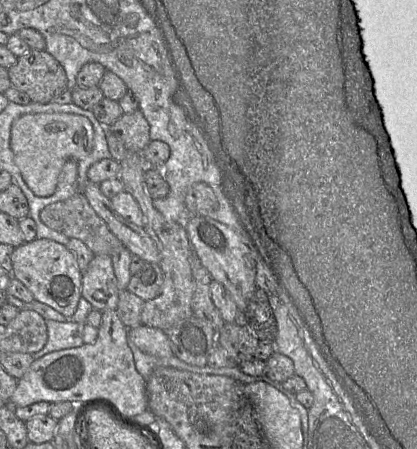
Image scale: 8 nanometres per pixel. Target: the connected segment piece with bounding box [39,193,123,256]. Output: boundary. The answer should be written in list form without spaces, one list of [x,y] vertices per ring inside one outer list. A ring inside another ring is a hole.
[[[83,193],[75,194],[64,201],[55,202],[45,206],[40,211],[40,220],[49,228],[67,236],[68,238],[76,238],[81,240],[94,255],[111,254],[123,244],[110,231],[105,221],[98,216],[91,207]]]

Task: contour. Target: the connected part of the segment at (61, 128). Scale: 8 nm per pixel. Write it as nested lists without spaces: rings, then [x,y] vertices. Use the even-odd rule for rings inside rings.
[[[69,113],[25,114],[16,119],[11,128],[10,146],[14,162],[31,189],[39,197],[52,195],[58,177],[68,160],[81,160],[90,155],[94,132],[84,116]]]

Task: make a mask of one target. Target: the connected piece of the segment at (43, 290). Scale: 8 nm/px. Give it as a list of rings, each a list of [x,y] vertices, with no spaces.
[[[35,239],[16,247],[11,255],[11,277],[19,280],[33,295],[67,319],[76,311],[81,296],[82,272],[74,254],[63,244],[51,239]]]

